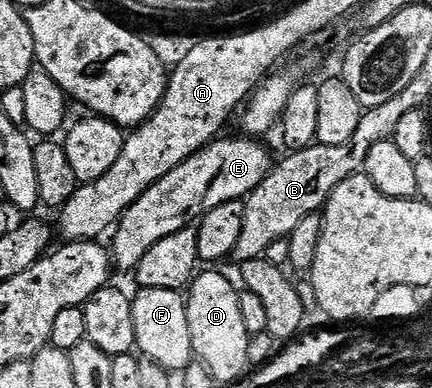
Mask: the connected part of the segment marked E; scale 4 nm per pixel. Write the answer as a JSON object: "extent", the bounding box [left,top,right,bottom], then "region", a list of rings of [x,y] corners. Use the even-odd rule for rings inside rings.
{"extent":[111,139,275,270],"region":[[[218,139],[212,145],[205,146],[201,152],[188,157],[175,171],[163,175],[127,212],[115,226],[112,234],[111,256],[116,268],[136,270],[144,256],[157,243],[190,228],[198,219],[210,213],[223,203],[248,198],[263,183],[274,168],[275,161],[269,158],[267,150],[257,139],[245,141],[224,141]]]}

